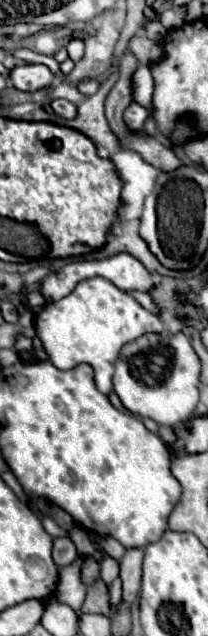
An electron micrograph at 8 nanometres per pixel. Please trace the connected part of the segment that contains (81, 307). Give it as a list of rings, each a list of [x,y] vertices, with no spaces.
[[[89,278],[79,282],[69,296],[47,302],[45,308],[35,314],[35,330],[53,366],[67,370],[85,362],[95,370],[97,388],[109,394],[113,390],[111,378],[121,346],[143,336],[143,332],[161,332],[163,322],[147,312],[129,292],[115,288],[109,280]]]

